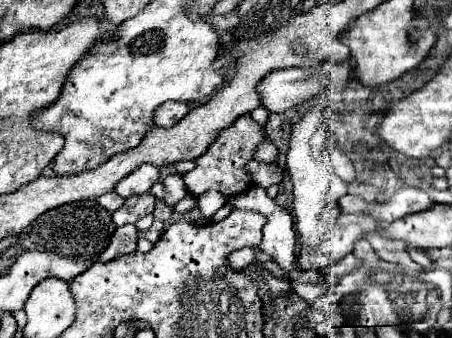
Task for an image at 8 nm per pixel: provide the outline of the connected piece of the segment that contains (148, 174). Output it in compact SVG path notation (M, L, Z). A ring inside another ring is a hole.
M141 165L115 185L115 193L121 197L145 193L151 189L151 185L159 181L159 173L161 173L159 165Z

